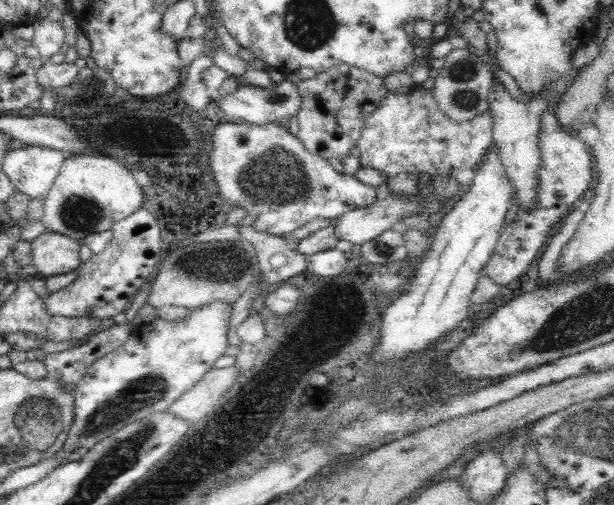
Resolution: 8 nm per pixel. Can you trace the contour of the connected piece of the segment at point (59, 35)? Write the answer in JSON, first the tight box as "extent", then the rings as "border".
{"extent":[32,17,66,61],"border":[[[48,17],[34,23],[35,35],[32,43],[39,49],[42,60],[49,61],[49,56],[61,52],[66,33],[62,20],[53,20]]]}

